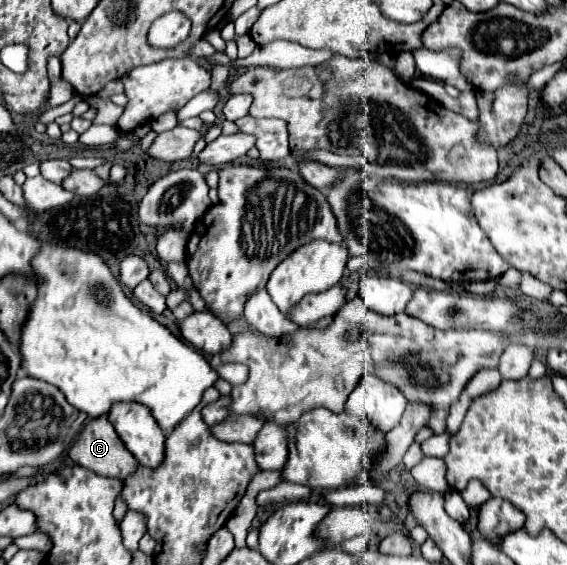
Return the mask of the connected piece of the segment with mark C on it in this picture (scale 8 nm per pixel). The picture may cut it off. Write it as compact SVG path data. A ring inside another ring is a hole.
M100 415L100 417L90 419L86 423L84 431L80 433L78 441L70 447L70 453L68 455L70 455L72 461L76 461L78 465L82 465L82 467L86 467L86 469L90 469L90 471L94 471L98 475L116 477L116 479L122 479L122 481L126 477L130 477L132 473L136 473L136 467L140 467L138 461L136 461L136 457L132 457L132 453L120 441L118 433L114 431L114 427L106 419L106 415Z

